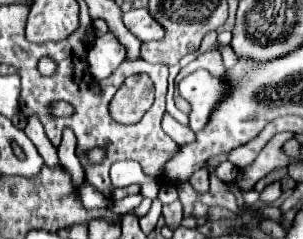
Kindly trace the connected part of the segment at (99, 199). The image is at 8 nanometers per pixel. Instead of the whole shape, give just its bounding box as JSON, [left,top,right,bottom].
[79,184,107,210]

